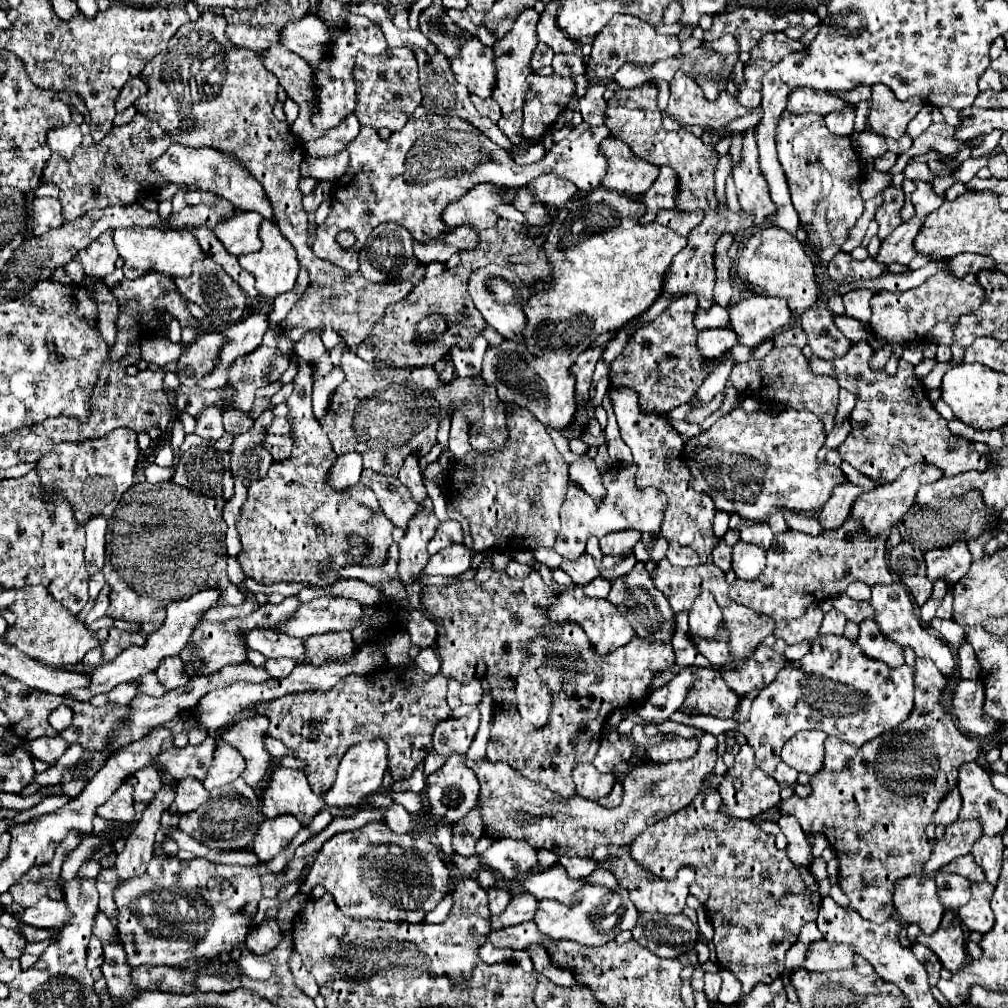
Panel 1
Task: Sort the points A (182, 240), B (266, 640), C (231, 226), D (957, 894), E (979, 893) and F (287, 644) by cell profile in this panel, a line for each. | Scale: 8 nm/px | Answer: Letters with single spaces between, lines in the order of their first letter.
A
B F
C
D
E

